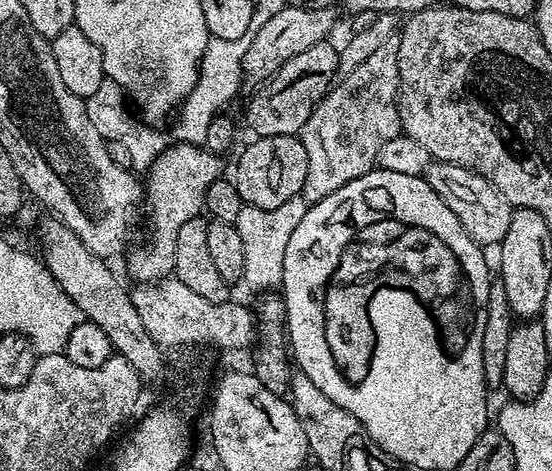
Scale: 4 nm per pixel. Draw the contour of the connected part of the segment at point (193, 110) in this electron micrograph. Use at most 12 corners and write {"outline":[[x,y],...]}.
{"outline":[[211,37],[178,126],[191,144],[243,85],[243,40]]}

